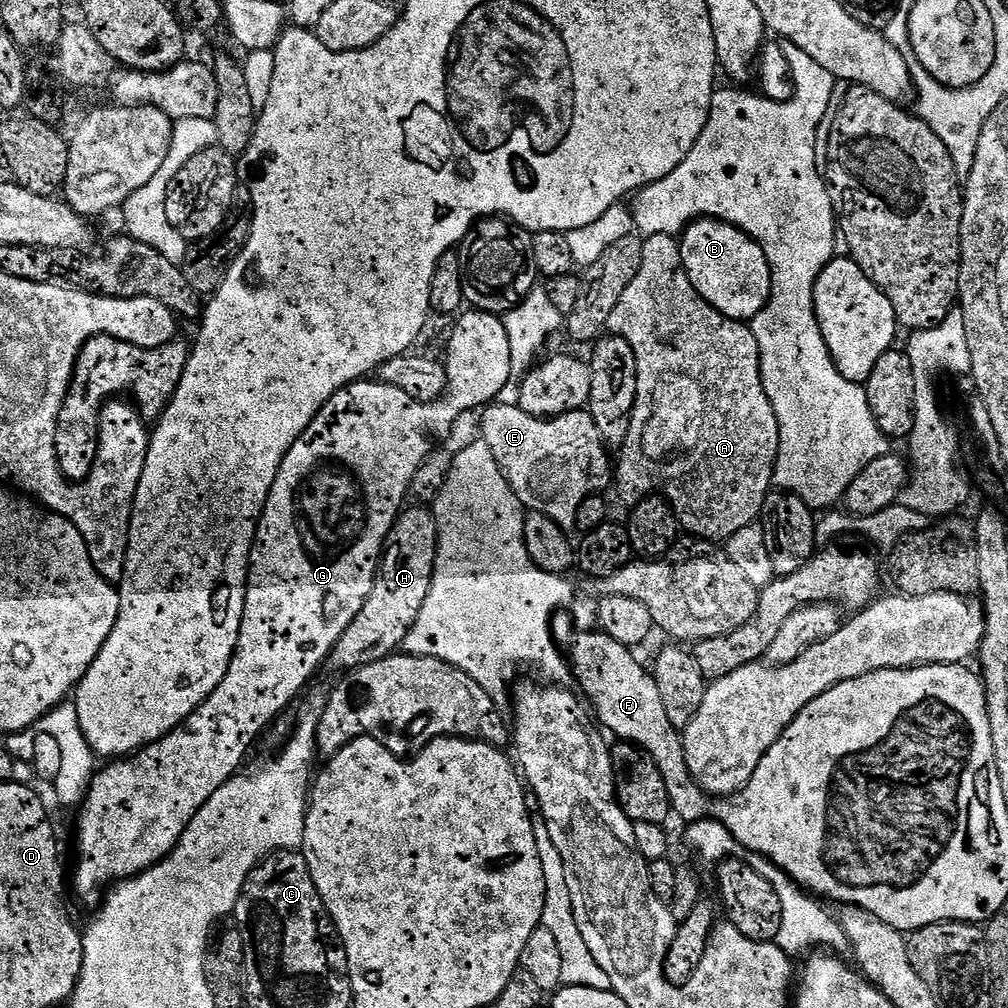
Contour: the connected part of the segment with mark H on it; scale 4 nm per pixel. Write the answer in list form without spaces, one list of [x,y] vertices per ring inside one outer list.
[[[416,506],[420,508],[405,507],[396,518],[391,532],[388,534],[388,541],[384,544],[384,554],[380,557],[380,567],[376,573],[376,581],[372,583],[370,594],[358,610],[354,622],[346,626],[342,638],[332,648],[330,664],[343,670],[361,668],[363,664],[378,662],[382,658],[393,655],[403,645],[406,634],[418,622],[418,614],[422,614],[422,602],[426,602],[426,594],[430,594],[432,585],[432,575],[436,569],[436,537],[438,529],[436,527],[436,517],[427,507]]]

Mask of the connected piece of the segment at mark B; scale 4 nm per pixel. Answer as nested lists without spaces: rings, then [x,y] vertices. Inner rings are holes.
[[[700,218],[682,236],[687,272],[701,295],[731,320],[751,322],[772,297],[772,263],[760,241],[719,218]]]

